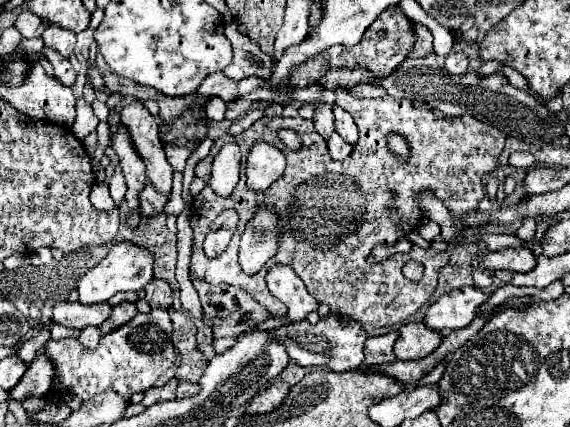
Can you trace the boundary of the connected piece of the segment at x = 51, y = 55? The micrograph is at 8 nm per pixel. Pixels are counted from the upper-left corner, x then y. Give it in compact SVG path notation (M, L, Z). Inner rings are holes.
M43 48L43 54L45 54L45 58L53 64L53 68L55 68L55 76L59 78L59 82L61 82L63 86L73 86L77 72L73 70L71 62L69 62L67 58L63 58L59 52L51 50L51 48Z

